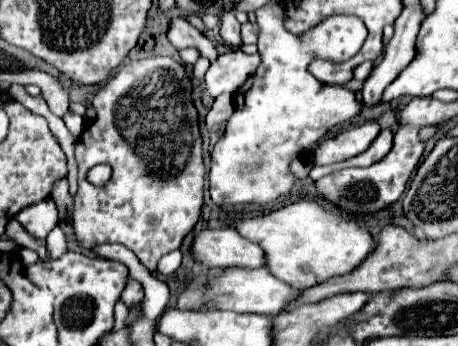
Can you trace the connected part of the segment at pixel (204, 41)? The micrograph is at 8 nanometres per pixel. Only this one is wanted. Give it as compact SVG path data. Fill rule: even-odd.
M171 18L167 38L169 38L169 42L171 42L177 50L197 48L197 50L201 52L201 56L209 58L211 62L217 58L215 44L213 44L205 34L201 34L197 28L193 28L189 22L185 22L185 20L181 20L181 18Z

